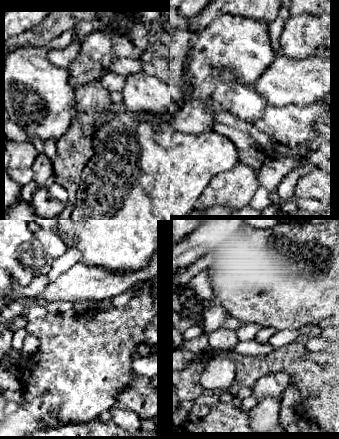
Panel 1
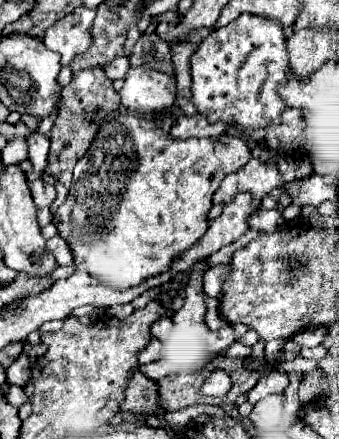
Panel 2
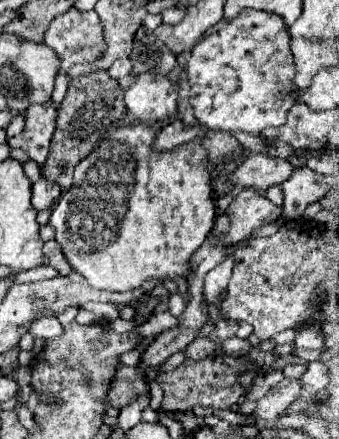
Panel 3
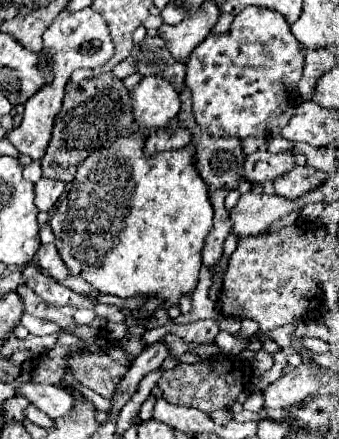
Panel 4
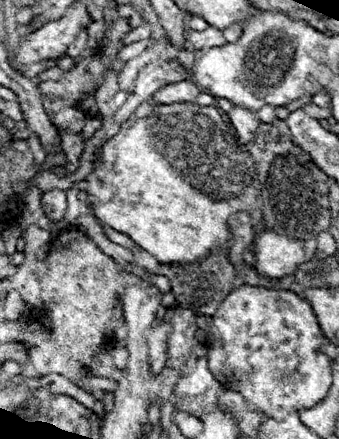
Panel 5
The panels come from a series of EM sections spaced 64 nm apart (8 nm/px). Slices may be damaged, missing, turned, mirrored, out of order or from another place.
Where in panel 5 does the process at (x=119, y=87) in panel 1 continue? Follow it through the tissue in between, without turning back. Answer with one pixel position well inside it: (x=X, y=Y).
(x=324, y=247)

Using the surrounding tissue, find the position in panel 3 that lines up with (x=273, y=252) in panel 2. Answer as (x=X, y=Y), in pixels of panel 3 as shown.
(x=273, y=252)

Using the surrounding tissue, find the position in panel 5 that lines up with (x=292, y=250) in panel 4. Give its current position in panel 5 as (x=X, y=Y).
(x=92, y=319)

